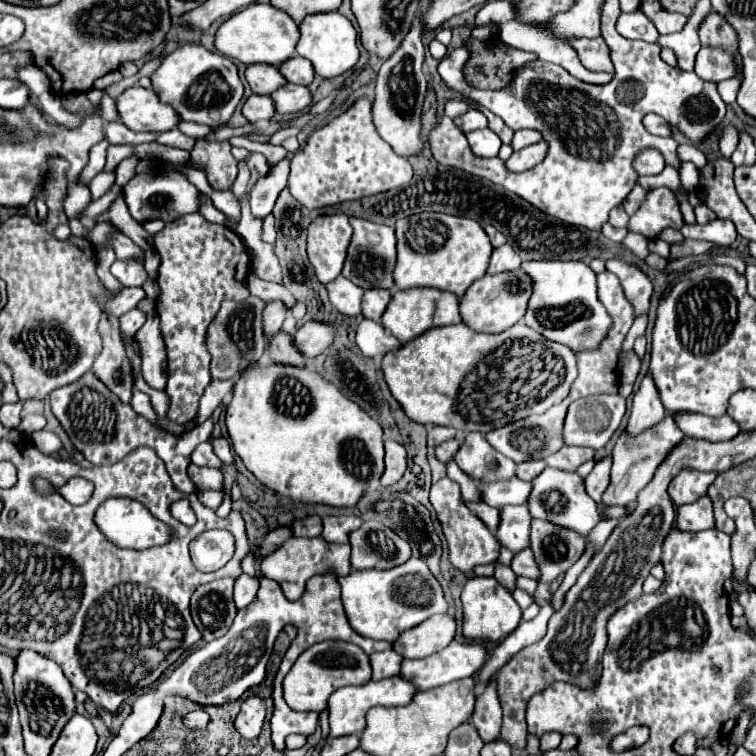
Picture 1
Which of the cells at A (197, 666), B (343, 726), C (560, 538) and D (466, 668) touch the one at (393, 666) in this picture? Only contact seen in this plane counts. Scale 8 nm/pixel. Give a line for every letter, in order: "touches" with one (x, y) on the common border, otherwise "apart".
A: touches (380, 651)
B: touches (385, 678)
C: apart
D: touches (400, 665)

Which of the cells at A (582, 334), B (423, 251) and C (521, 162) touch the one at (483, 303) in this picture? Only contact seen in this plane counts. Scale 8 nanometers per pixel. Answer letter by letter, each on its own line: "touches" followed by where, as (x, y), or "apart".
A: touches (532, 290)
B: touches (471, 284)
C: apart

